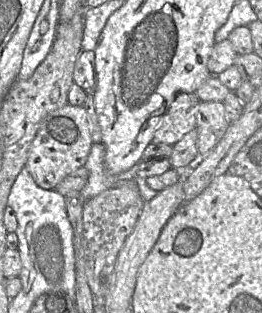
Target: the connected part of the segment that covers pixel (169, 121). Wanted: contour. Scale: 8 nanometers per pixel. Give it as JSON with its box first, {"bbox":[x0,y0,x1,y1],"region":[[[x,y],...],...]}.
{"bbox":[152,93,200,146],"region":[[[180,93],[162,118],[152,143],[174,146],[196,129],[196,115],[200,100],[195,93]]]}

